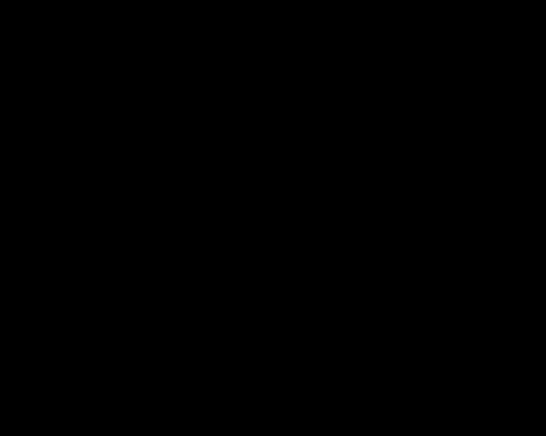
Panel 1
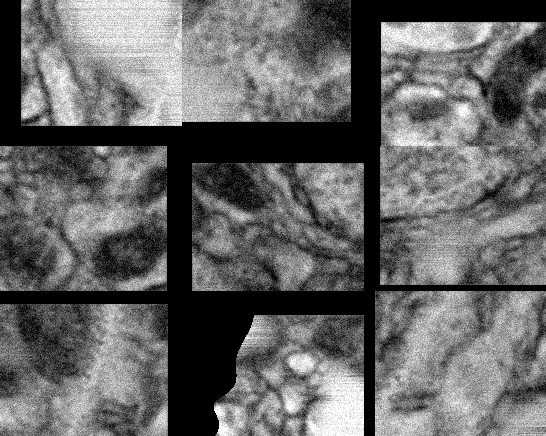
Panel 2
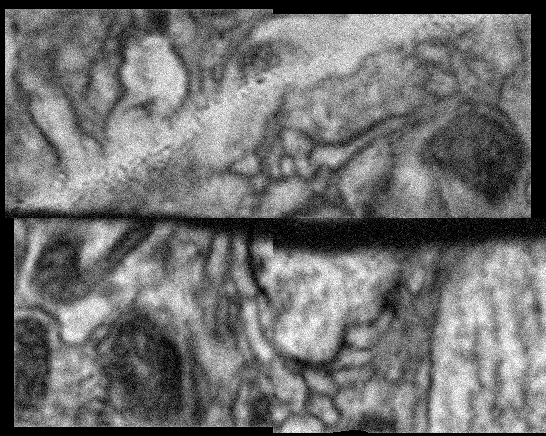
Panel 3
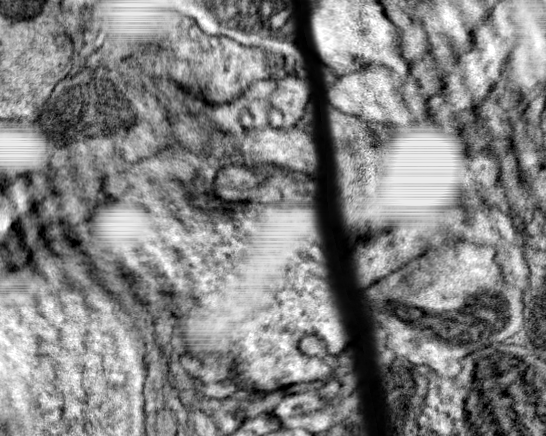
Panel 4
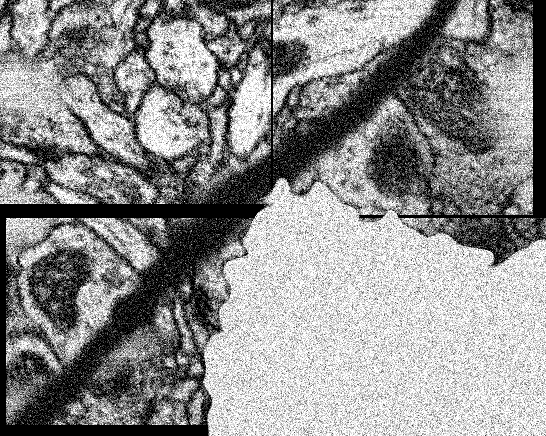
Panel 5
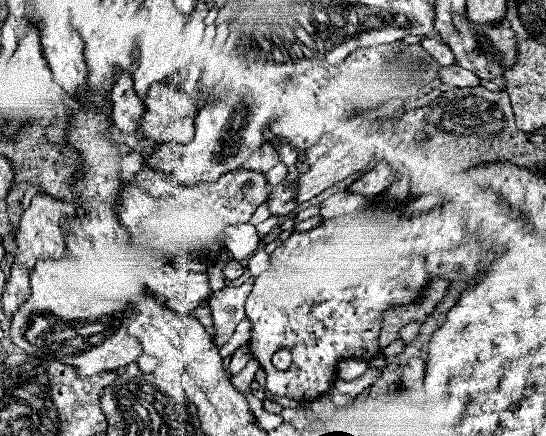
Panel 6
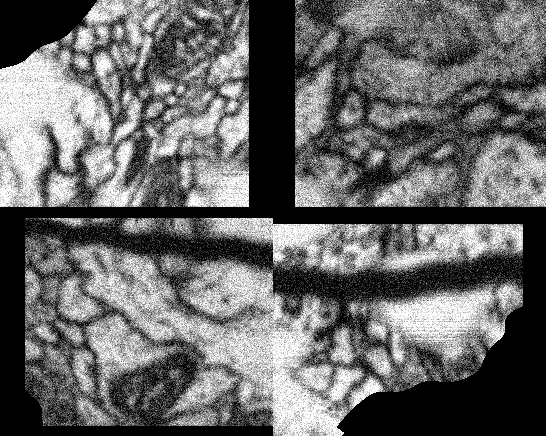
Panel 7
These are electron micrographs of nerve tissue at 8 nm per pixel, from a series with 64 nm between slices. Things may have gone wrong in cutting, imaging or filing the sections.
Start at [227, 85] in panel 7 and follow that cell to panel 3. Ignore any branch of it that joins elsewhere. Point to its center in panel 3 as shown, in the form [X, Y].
[303, 167]

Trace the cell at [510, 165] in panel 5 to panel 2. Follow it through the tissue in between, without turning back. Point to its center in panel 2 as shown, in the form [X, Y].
[41, 309]

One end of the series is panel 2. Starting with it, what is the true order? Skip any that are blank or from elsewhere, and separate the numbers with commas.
2, 5, 3, 4, 6, 7

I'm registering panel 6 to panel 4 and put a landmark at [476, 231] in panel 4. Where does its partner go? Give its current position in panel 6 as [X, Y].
[52, 234]

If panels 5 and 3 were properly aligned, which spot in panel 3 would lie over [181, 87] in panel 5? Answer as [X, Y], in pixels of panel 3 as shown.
[149, 98]

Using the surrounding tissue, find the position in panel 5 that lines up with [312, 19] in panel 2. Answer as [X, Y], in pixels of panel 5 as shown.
[386, 191]

